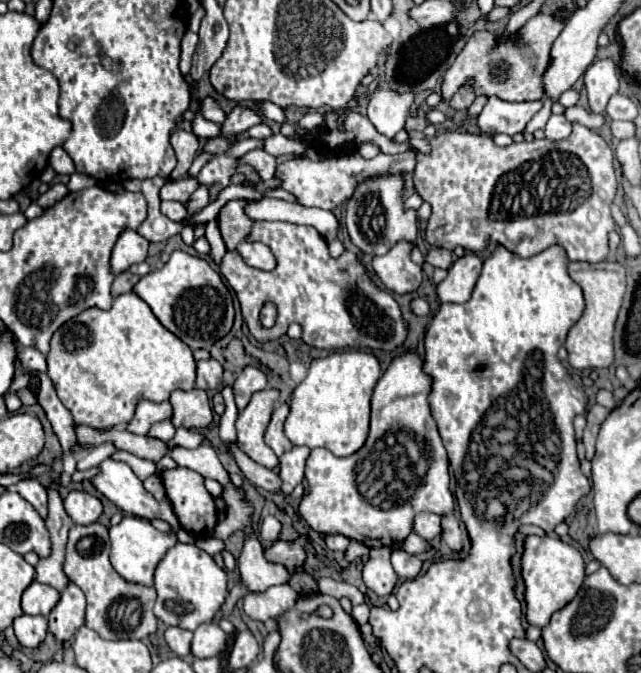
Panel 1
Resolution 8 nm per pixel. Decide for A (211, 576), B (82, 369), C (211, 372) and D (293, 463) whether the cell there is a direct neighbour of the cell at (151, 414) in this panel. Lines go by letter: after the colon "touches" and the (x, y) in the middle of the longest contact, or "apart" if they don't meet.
A: apart
B: touches (136, 406)
C: apart
D: apart

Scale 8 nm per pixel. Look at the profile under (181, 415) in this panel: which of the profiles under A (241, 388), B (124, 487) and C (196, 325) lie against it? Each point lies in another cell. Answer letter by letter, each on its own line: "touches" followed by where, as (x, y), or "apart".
A: apart
B: apart
C: apart

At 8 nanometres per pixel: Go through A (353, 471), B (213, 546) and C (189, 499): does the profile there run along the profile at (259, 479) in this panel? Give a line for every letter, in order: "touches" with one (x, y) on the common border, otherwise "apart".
A: apart
B: apart
C: apart

